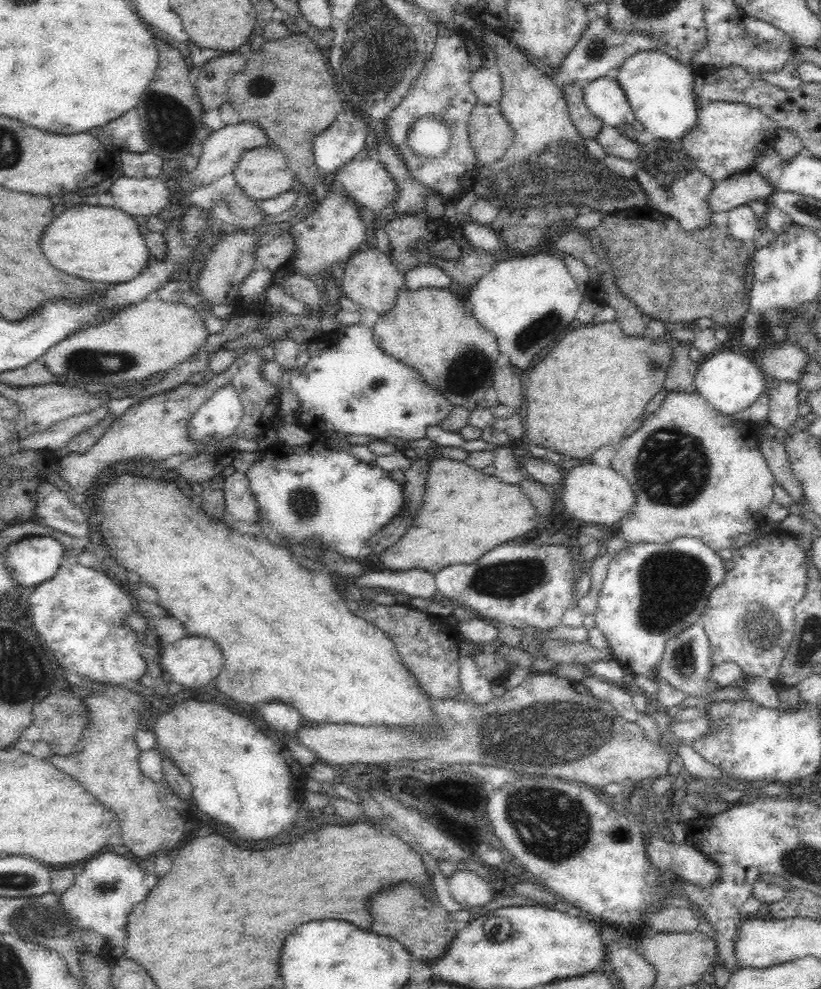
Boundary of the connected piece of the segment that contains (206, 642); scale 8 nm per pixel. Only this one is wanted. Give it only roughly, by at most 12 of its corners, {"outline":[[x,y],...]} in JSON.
{"outline":[[191,636],[164,644],[160,667],[174,688],[214,682],[221,648]]}

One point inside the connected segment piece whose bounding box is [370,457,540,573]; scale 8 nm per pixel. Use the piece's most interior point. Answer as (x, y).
(465, 513)

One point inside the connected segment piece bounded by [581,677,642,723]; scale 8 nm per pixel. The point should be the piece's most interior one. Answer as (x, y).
(622, 701)

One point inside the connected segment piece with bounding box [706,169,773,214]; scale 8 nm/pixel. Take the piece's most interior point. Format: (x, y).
(738, 189)

